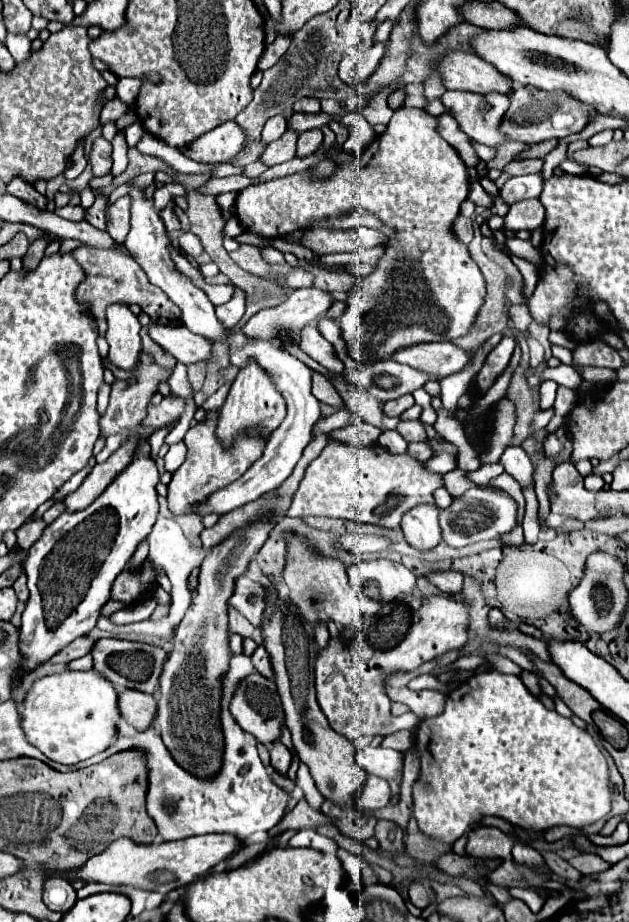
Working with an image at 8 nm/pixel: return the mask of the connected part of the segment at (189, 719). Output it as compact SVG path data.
M255 522L253 526L243 526L239 528L233 536L229 536L225 542L215 546L207 558L201 564L201 576L199 576L199 586L197 586L197 596L187 610L183 622L177 628L173 650L165 662L163 674L159 678L161 682L161 698L157 704L157 728L161 732L161 738L173 758L187 768L189 772L197 776L211 776L221 768L221 756L223 756L223 734L219 726L219 702L221 702L221 684L219 678L225 674L227 664L229 664L229 626L227 626L227 600L233 592L235 578L247 570L247 564L251 556L265 544L269 530L273 528L275 522Z

